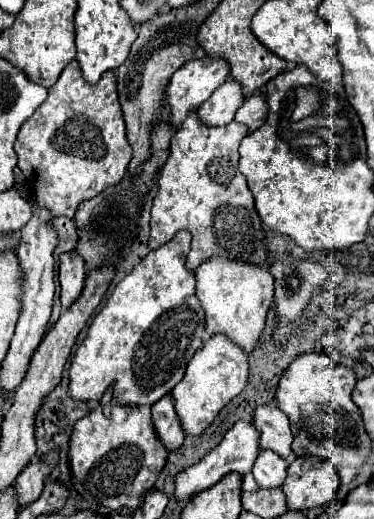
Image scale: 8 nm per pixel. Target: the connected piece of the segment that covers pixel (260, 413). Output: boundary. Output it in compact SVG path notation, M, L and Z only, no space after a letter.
M258 406L254 412L254 424L260 430L260 448L268 448L286 460L292 456L292 432L288 416L280 408Z

